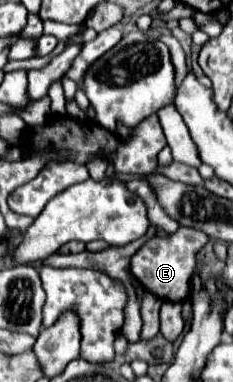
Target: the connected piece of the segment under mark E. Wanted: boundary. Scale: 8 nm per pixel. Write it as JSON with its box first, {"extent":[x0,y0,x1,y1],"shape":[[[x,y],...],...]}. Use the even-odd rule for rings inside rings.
{"extent":[132,226,208,302],"shape":[[[180,226],[174,234],[158,234],[156,238],[148,240],[132,258],[132,276],[144,286],[146,292],[154,294],[164,302],[184,302],[190,294],[190,280],[196,268],[196,254],[208,242],[208,236],[200,230],[190,230]]]}

